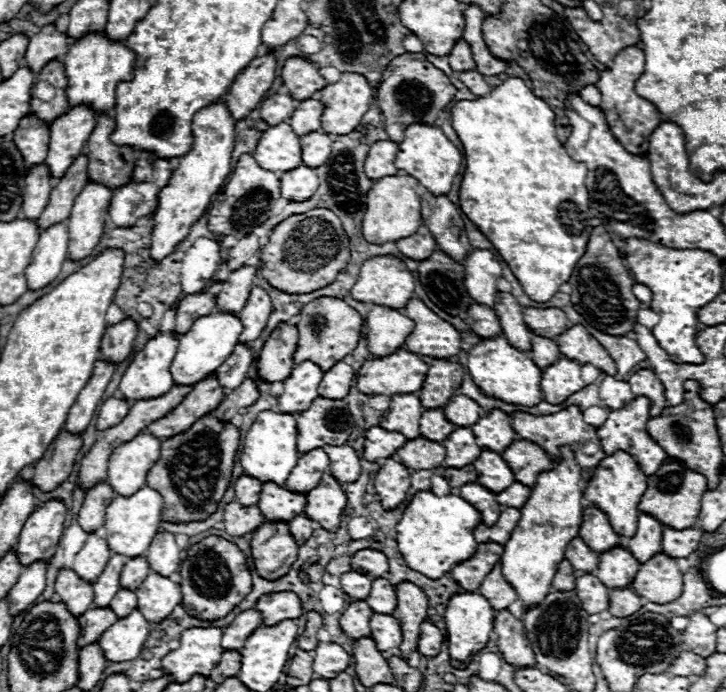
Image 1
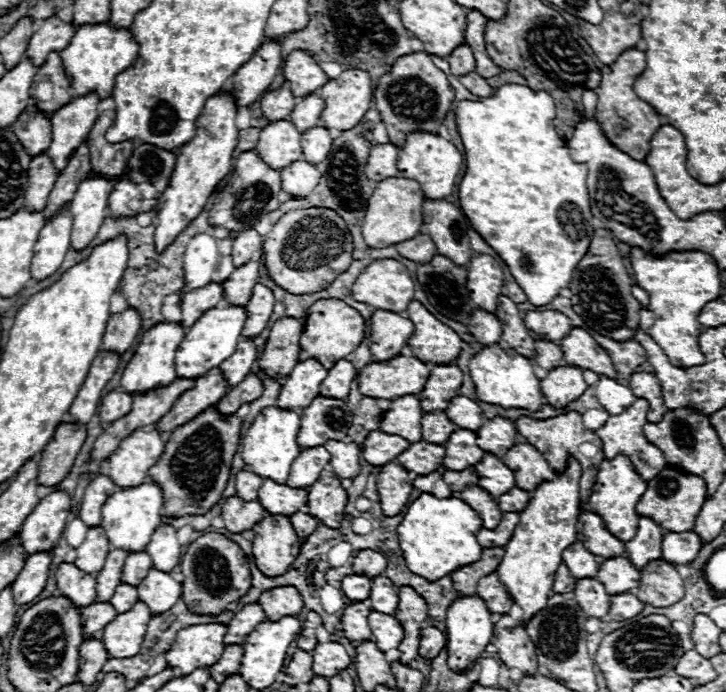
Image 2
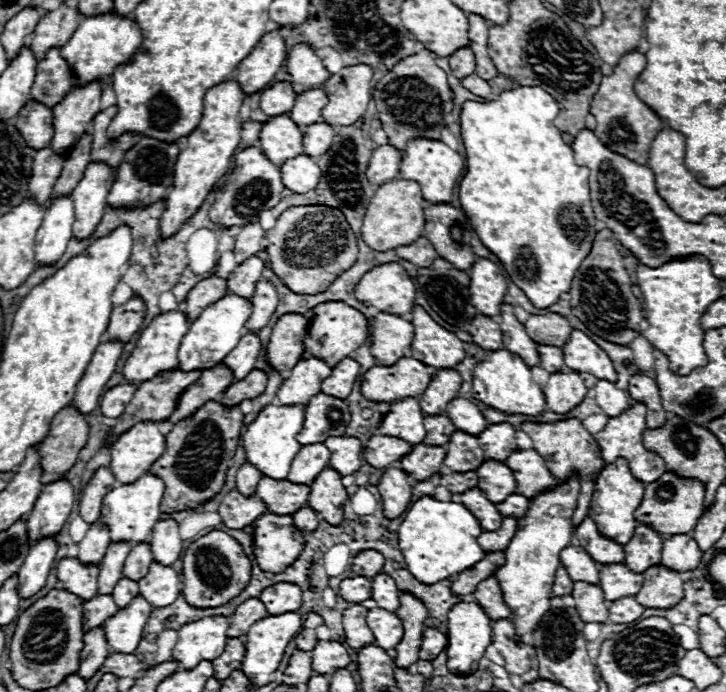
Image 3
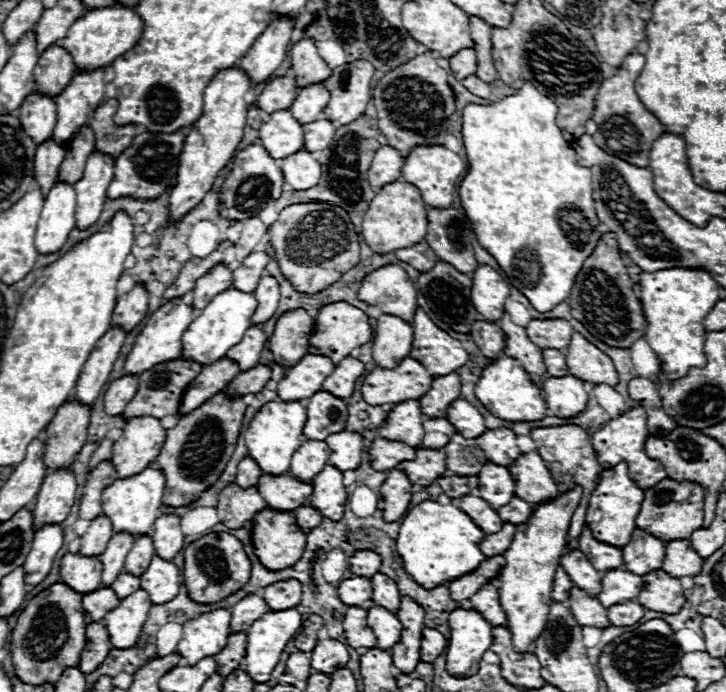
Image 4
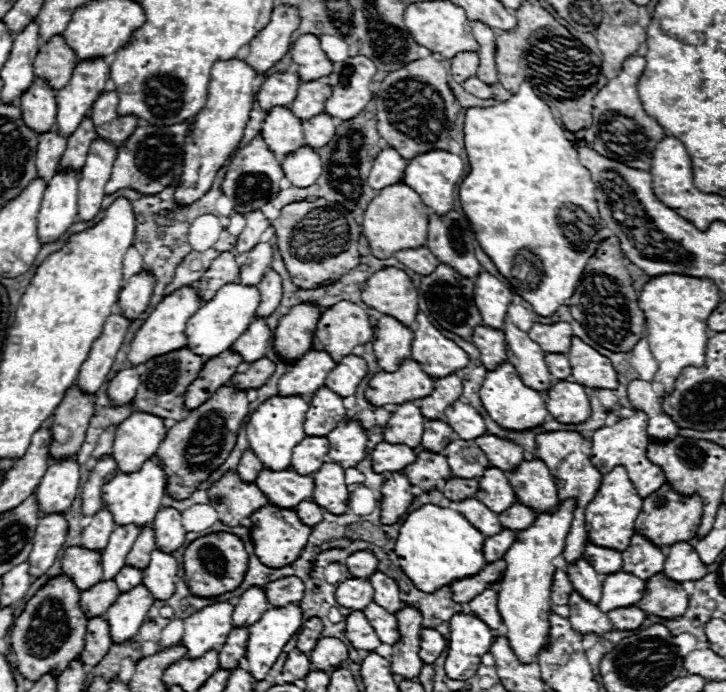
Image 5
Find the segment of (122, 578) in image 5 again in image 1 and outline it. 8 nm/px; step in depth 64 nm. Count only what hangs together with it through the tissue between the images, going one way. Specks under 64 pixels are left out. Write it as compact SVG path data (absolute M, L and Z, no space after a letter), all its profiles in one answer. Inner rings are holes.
M120 588L118 594L114 596L114 600L110 602L110 608L114 608L114 614L116 614L118 618L128 616L128 614L136 608L136 594L134 594L134 590Z

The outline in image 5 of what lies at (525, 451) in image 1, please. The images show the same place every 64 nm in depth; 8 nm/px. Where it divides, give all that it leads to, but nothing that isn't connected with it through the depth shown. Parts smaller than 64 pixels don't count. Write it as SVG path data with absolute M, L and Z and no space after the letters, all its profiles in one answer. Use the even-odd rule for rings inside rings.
M524 460L512 476L512 488L522 504L536 512L554 510L558 506L560 500L556 496L554 478L542 460Z

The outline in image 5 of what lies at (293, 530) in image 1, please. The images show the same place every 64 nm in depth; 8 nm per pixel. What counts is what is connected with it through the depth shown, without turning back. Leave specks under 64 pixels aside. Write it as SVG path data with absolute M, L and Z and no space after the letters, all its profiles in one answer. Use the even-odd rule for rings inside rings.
M302 502L302 504L298 504L298 508L294 508L296 510L296 514L298 514L298 518L302 520L302 524L306 524L306 526L314 526L314 524L318 524L318 522L322 522L322 508L318 506L318 504L314 504L314 502Z

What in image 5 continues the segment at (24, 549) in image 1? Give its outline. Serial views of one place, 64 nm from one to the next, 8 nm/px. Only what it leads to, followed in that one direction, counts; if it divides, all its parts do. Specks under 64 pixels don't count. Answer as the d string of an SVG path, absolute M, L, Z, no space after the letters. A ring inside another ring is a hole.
M72 456L52 462L36 490L40 514L66 512L76 498L78 482L80 482L80 466Z

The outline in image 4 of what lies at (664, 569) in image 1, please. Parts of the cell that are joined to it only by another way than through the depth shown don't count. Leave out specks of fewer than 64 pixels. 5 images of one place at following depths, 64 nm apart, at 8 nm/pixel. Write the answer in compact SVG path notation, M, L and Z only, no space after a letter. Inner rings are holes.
M662 568L656 572L648 572L642 578L646 580L646 584L642 586L640 596L636 598L640 606L644 606L646 610L656 610L664 614L674 614L684 606L686 598L682 596L684 590L682 590L680 578L670 576Z

